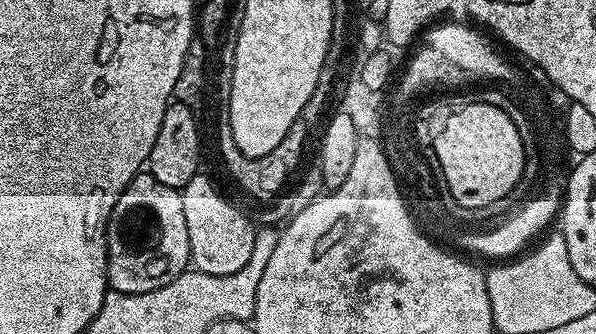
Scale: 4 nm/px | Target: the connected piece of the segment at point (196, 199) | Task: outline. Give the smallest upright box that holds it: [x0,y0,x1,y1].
[180,171,255,275]

